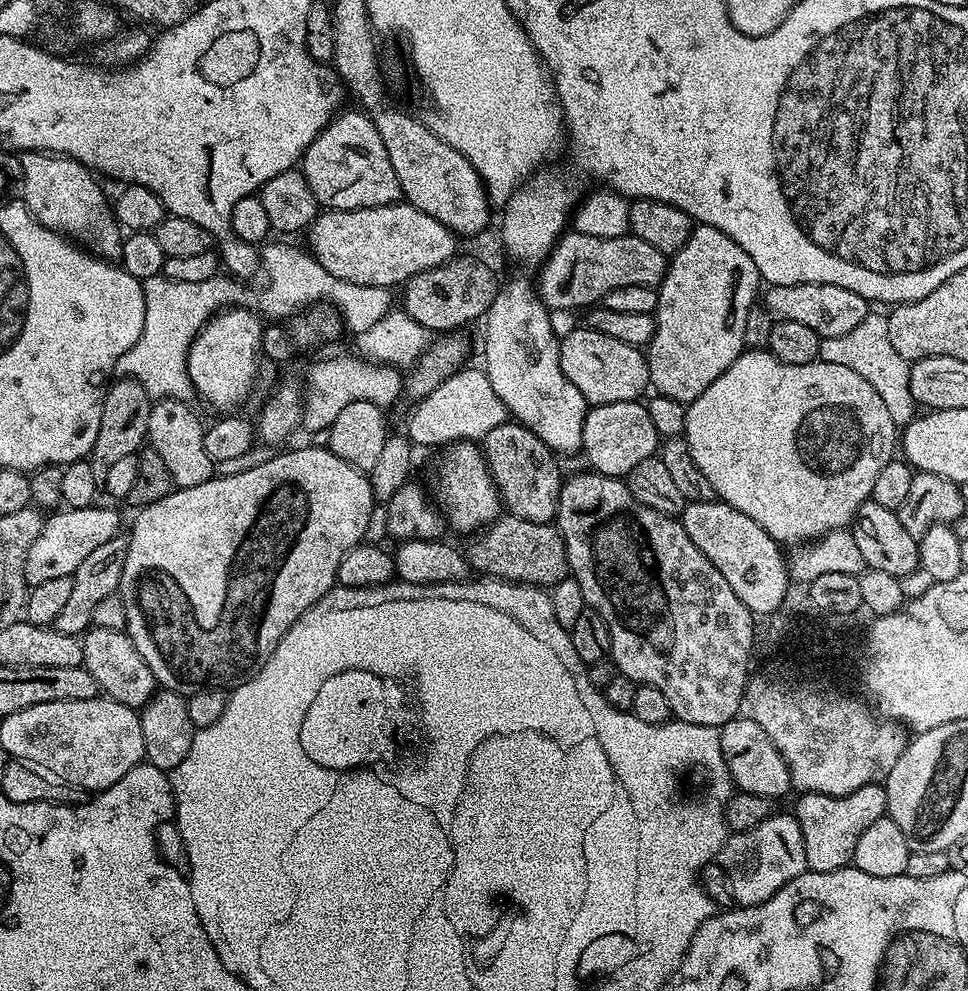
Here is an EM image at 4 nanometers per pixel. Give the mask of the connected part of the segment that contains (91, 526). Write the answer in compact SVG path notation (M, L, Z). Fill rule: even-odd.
M65 507L63 510L53 511L45 519L38 538L34 538L34 546L30 546L30 554L26 554L24 576L29 585L47 582L49 578L72 576L78 570L78 566L97 550L98 546L121 531L119 514L112 508L100 507Z

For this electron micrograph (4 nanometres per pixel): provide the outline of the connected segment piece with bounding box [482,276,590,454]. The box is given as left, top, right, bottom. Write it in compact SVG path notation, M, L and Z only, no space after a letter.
M516 276L508 285L497 291L492 305L483 317L484 324L484 373L490 378L490 386L498 393L498 398L508 407L509 413L519 423L530 429L556 454L581 451L582 426L590 407L582 398L582 390L562 374L560 361L560 341L556 339L548 317L550 309L540 300L537 285L524 276Z

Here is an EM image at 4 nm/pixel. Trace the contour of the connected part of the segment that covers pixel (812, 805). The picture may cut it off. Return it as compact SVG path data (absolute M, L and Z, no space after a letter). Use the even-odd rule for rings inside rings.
M883 784L862 786L854 794L831 796L821 792L806 792L795 797L794 815L802 826L802 843L806 846L806 862L809 872L829 872L852 864L854 846L862 838L862 830L869 828L878 818L886 815L888 803Z

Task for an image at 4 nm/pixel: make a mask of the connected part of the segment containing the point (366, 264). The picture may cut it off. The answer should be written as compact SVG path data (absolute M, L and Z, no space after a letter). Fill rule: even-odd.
M407 202L349 212L321 211L312 227L307 229L307 236L307 247L322 270L330 270L330 274L342 278L342 282L385 290L391 290L395 284L407 284L414 274L445 264L458 252L456 233L442 226L438 218L430 218L430 214Z

